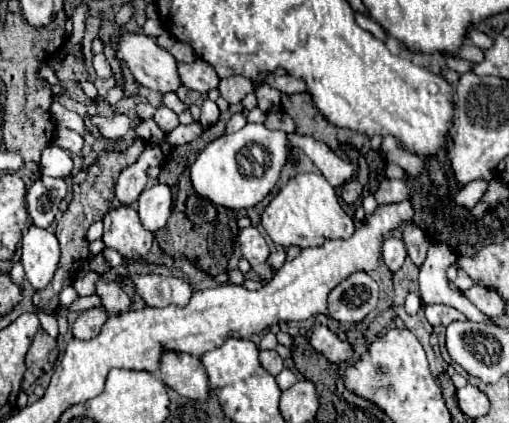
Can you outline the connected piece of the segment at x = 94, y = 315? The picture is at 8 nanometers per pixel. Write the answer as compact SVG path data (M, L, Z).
M95 307L95 309L87 309L83 311L75 323L73 323L73 337L75 339L93 339L99 329L105 325L107 321L107 313L101 309L101 307Z

